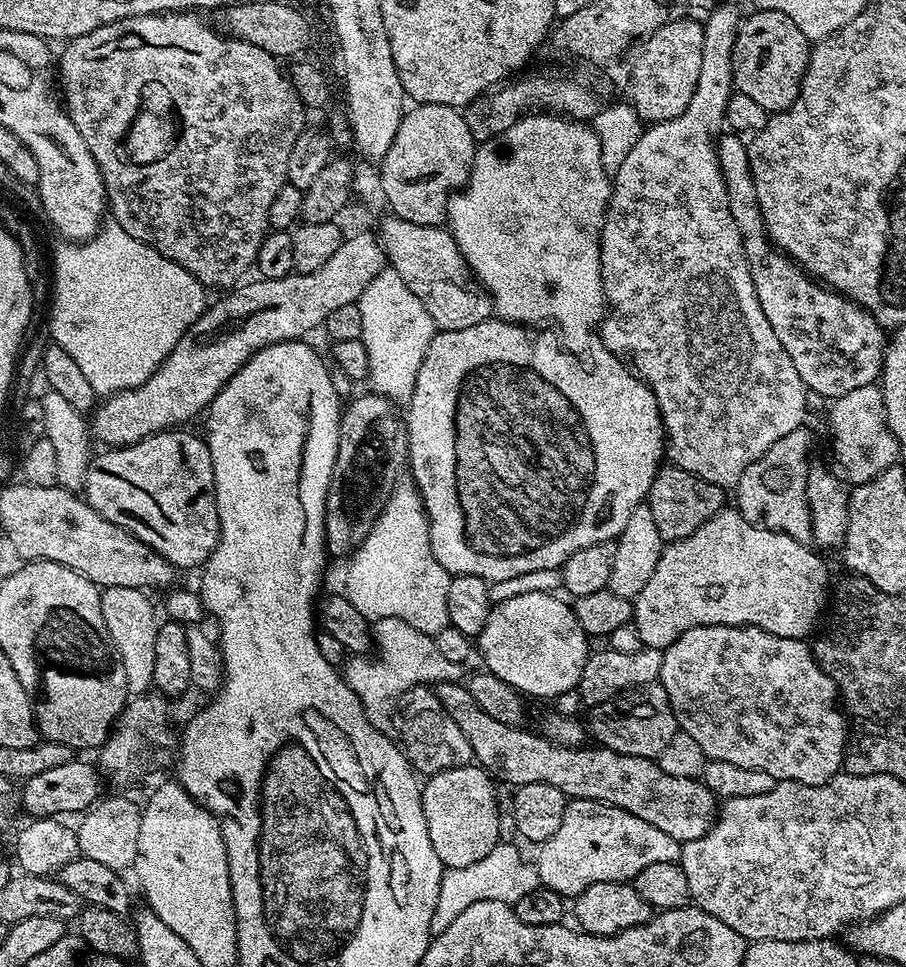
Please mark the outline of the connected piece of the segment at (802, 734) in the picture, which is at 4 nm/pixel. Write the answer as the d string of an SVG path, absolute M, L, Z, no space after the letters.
M715 624L686 630L686 634L682 634L671 646L663 649L663 654L658 683L666 690L679 731L690 734L690 738L694 738L694 742L702 746L708 760L734 762L734 766L746 766L746 770L766 770L766 774L770 774L778 782L793 780L802 782L806 786L824 784L843 769L844 746L848 743L848 726L843 711L838 707L838 689L836 683L820 669L811 647L804 640L782 638L778 634L770 634L761 628L739 628L729 624Z

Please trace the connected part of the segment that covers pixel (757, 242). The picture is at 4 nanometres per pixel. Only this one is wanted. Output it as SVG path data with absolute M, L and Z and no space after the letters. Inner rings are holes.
M727 135L719 137L718 151L730 214L742 238L746 266L750 266L754 294L758 294L758 306L762 306L762 314L766 314L766 322L770 322L778 342L782 342L782 350L790 354L790 362L794 362L798 378L802 378L809 393L816 395L817 392L829 398L877 383L884 366L885 329L859 304L844 299L840 293L809 276L786 253L774 247L758 206L758 190L754 190L748 145L739 135Z

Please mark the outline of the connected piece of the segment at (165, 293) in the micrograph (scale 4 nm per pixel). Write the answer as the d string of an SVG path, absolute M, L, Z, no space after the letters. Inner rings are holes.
M108 222L95 236L83 242L68 242L56 256L56 285L52 288L51 339L82 369L97 394L137 388L159 368L174 350L178 338L206 307L206 289L178 262L166 258L150 244L130 238L122 226Z

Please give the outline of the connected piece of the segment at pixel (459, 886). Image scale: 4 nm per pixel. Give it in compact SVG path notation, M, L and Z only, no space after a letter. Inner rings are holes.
M499 843L486 854L481 861L471 866L447 868L443 872L439 886L437 905L431 918L431 932L436 935L446 930L459 914L478 901L500 901L511 904L528 894L530 890L539 887L539 876L535 867L524 860L517 845L513 843Z

